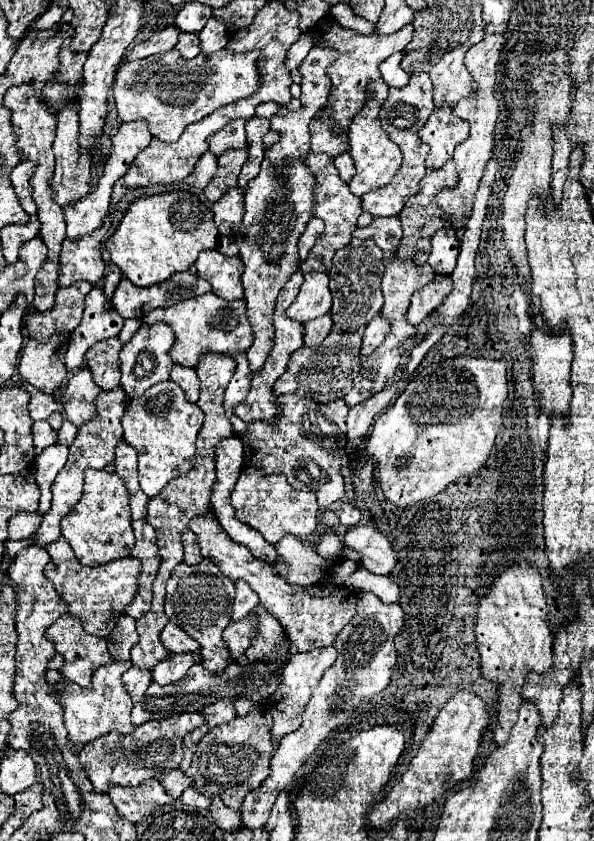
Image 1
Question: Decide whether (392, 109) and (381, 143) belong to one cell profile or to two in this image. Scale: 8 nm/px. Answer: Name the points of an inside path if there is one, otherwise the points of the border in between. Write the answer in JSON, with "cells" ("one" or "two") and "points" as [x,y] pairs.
{"cells":"two","points":[[360,197],[389,184],[402,164],[401,149],[383,130],[379,116],[381,106],[389,97],[390,87]]}

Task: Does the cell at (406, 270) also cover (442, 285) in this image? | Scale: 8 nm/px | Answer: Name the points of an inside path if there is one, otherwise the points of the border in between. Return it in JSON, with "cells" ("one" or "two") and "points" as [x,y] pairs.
{"cells":"two","points":[[418,326],[407,322],[407,312],[410,308],[411,296],[416,291],[422,290],[423,286],[426,286],[429,282],[432,282],[436,274]]}

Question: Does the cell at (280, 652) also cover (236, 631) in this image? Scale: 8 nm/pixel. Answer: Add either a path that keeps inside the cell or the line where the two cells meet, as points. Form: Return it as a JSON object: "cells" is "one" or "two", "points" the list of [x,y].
{"cells":"two","points":[[245,660],[245,652],[247,651],[247,648],[251,645],[251,640],[256,636],[256,616],[250,615]]}

